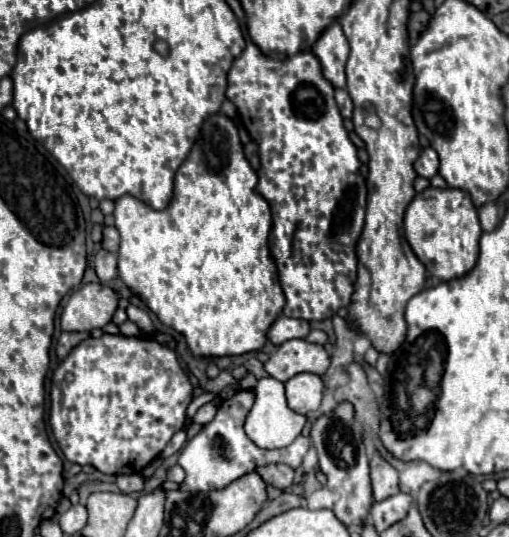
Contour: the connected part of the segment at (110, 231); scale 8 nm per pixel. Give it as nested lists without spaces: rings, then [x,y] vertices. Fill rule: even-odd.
[[[106,226],[104,228],[104,238],[102,238],[102,248],[112,252],[112,254],[118,254],[118,246],[120,246],[120,234],[114,226]]]

